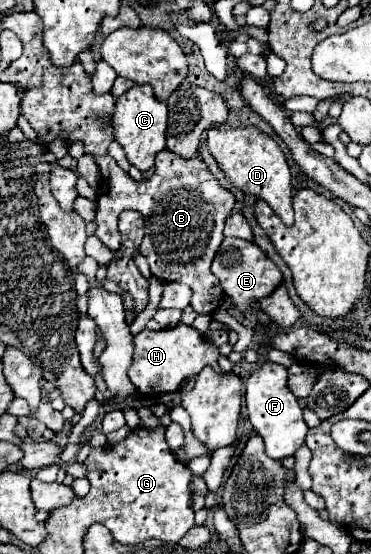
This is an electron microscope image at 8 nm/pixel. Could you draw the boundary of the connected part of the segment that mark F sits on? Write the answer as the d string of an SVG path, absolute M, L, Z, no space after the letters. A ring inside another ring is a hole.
M274 362L260 364L246 382L246 408L250 424L254 426L256 434L266 444L266 454L274 460L284 460L296 454L296 448L304 444L308 426L302 420L302 408L296 396L288 390L288 370Z

